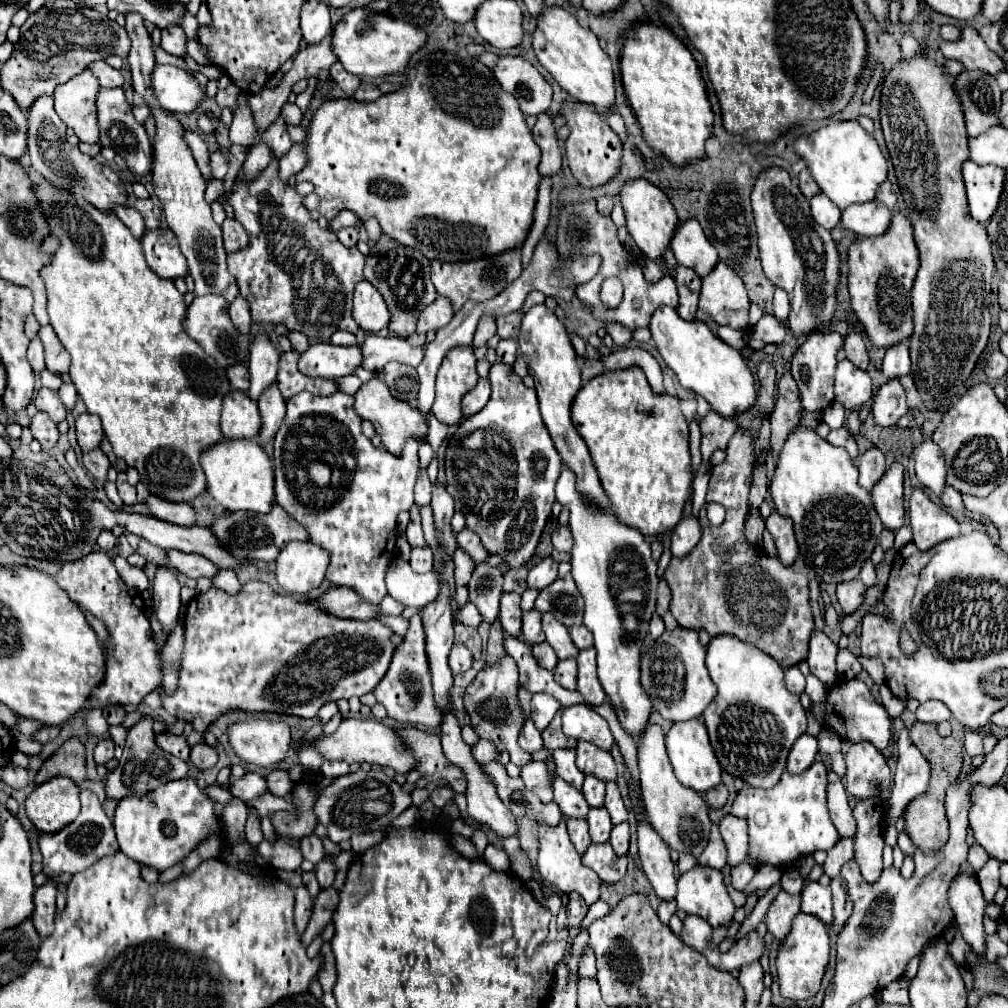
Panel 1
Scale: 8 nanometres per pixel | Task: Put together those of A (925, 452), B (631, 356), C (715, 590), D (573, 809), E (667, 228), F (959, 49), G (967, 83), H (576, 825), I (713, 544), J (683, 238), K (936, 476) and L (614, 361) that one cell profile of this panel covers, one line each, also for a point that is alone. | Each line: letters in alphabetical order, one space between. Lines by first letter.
A K
B L
C I
D
E
F
G
H
J

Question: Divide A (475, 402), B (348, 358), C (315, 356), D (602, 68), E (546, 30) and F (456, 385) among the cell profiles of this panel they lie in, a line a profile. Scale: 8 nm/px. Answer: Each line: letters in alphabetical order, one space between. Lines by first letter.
A
B C
D E
F

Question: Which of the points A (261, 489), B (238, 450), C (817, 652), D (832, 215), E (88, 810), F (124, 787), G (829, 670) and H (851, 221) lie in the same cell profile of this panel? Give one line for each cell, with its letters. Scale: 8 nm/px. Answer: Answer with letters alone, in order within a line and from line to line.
A B
C G
D
E
F
H

